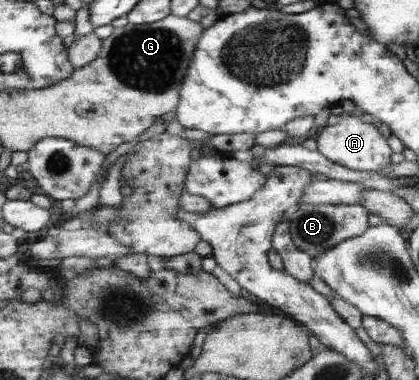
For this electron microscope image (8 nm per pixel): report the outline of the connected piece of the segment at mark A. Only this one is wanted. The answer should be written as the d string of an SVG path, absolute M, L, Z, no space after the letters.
M343 113L336 124L324 127L322 132L316 137L317 149L333 161L357 171L379 171L385 170L392 165L392 155L394 154L387 143L387 138L383 137L379 129L372 125L370 120L364 115L353 113Z

